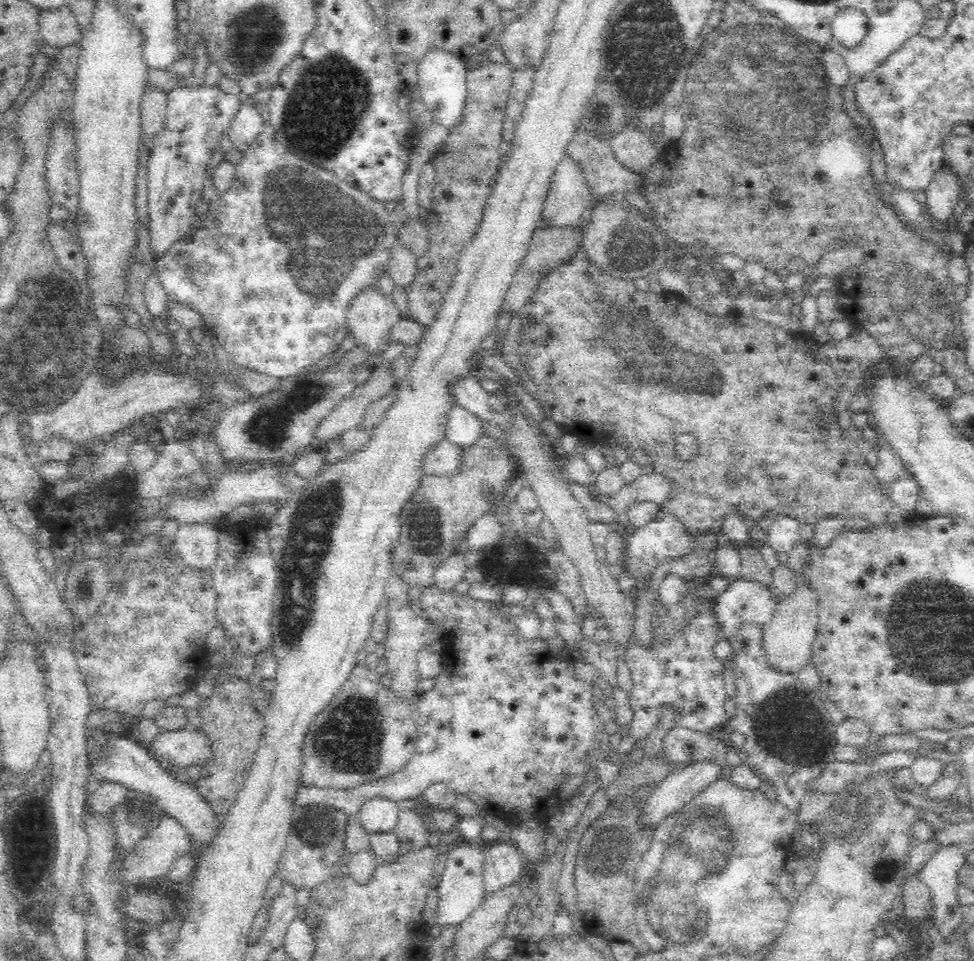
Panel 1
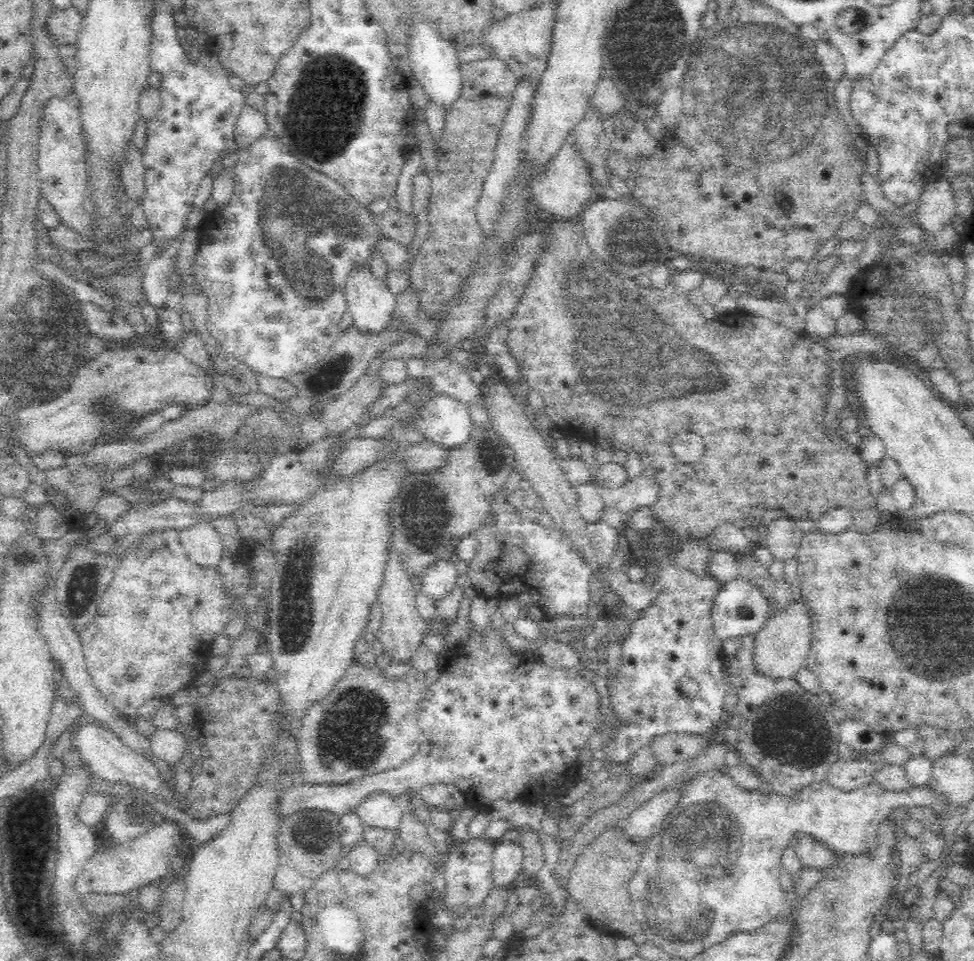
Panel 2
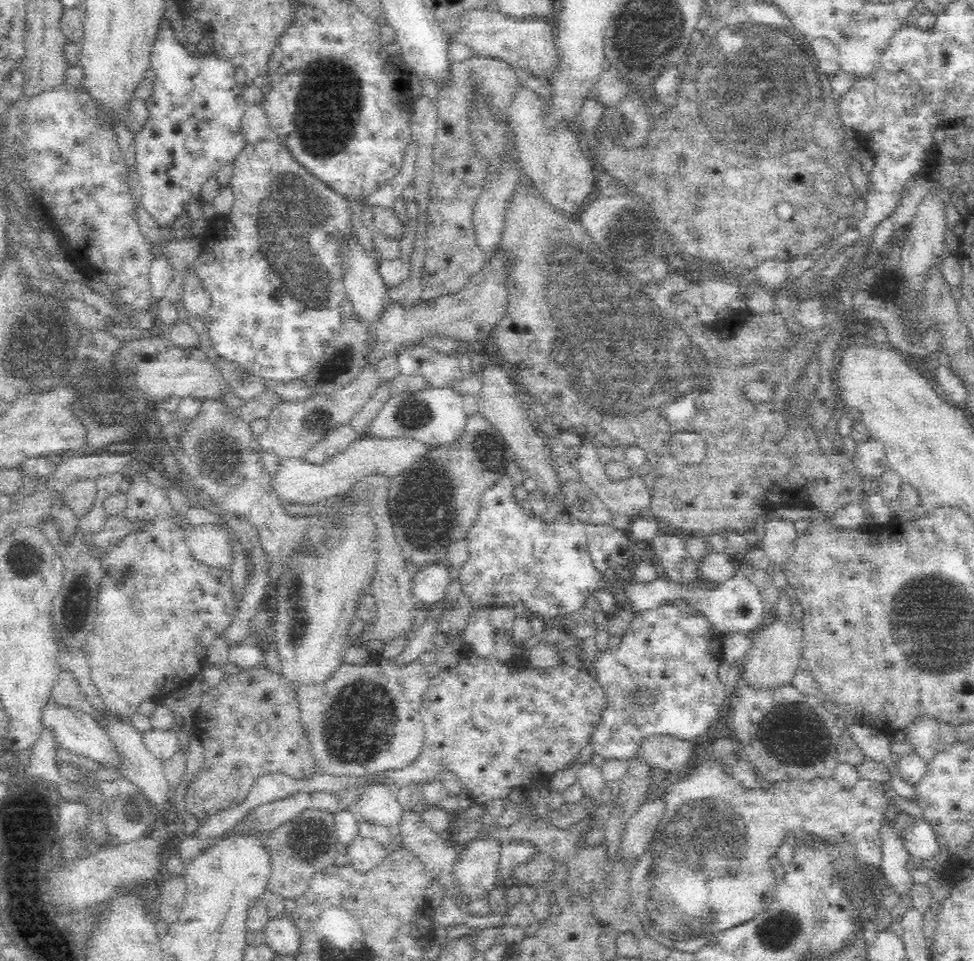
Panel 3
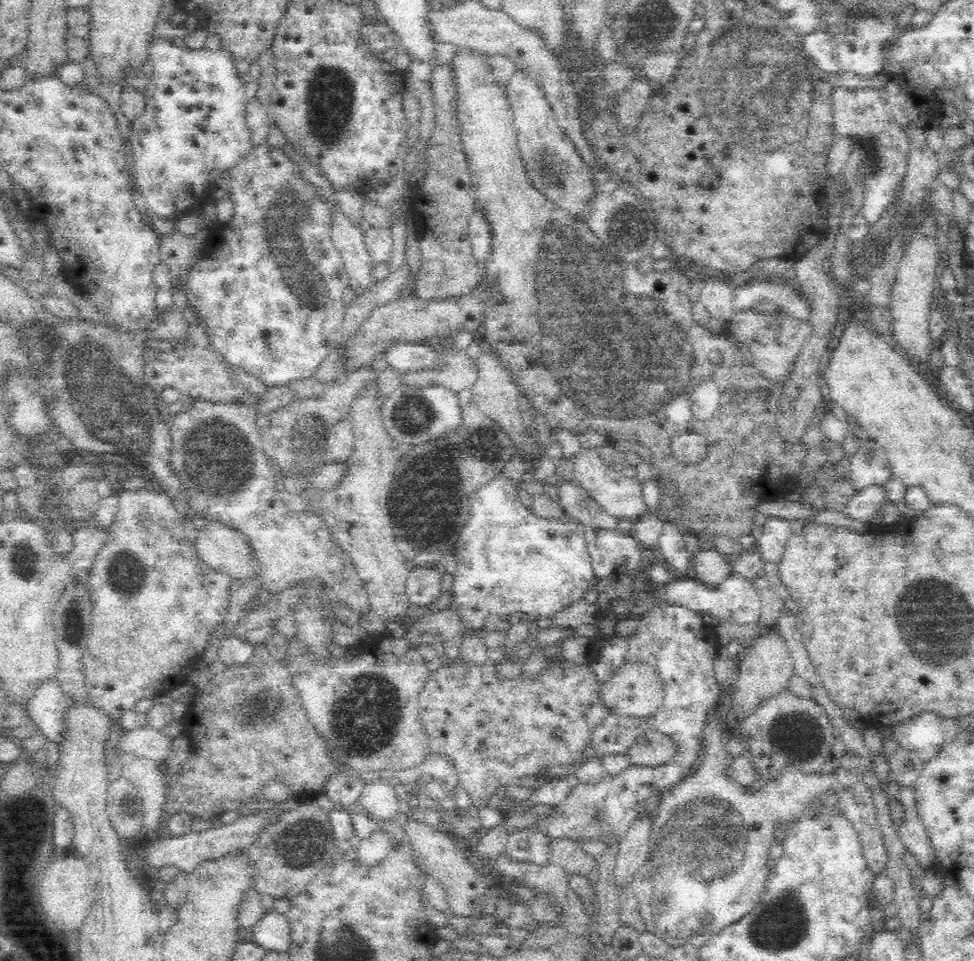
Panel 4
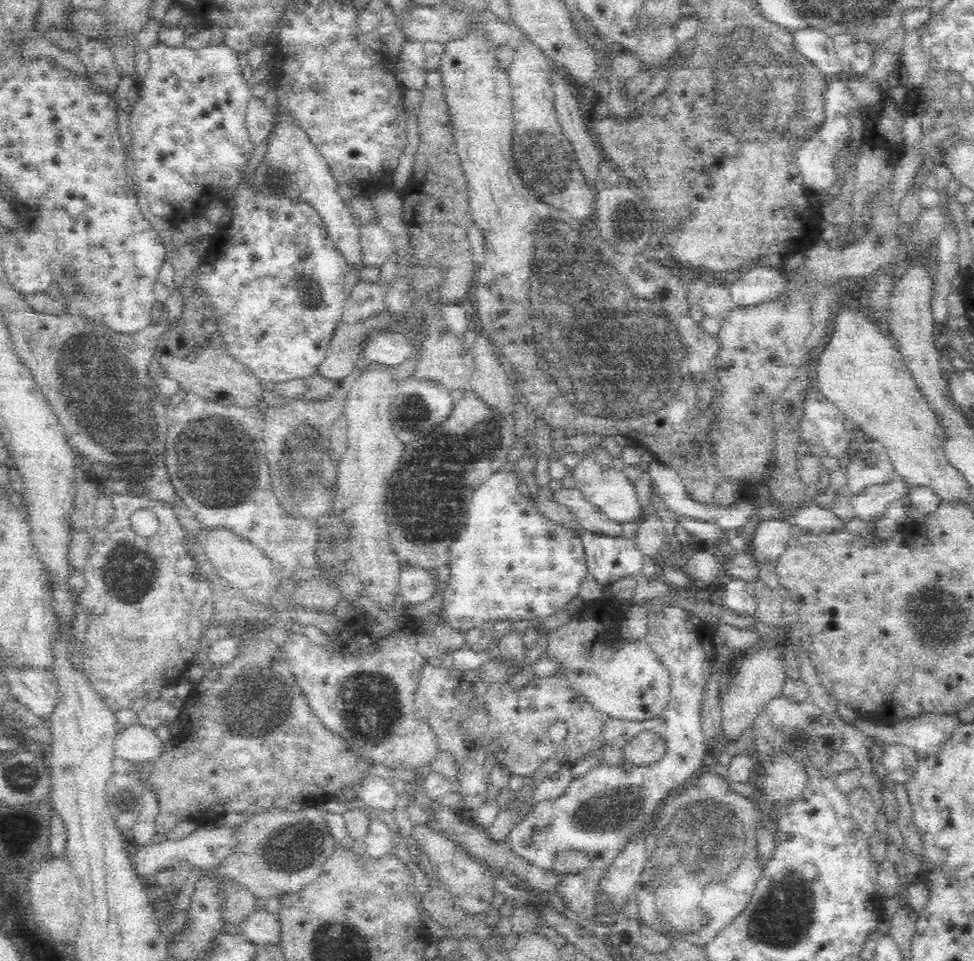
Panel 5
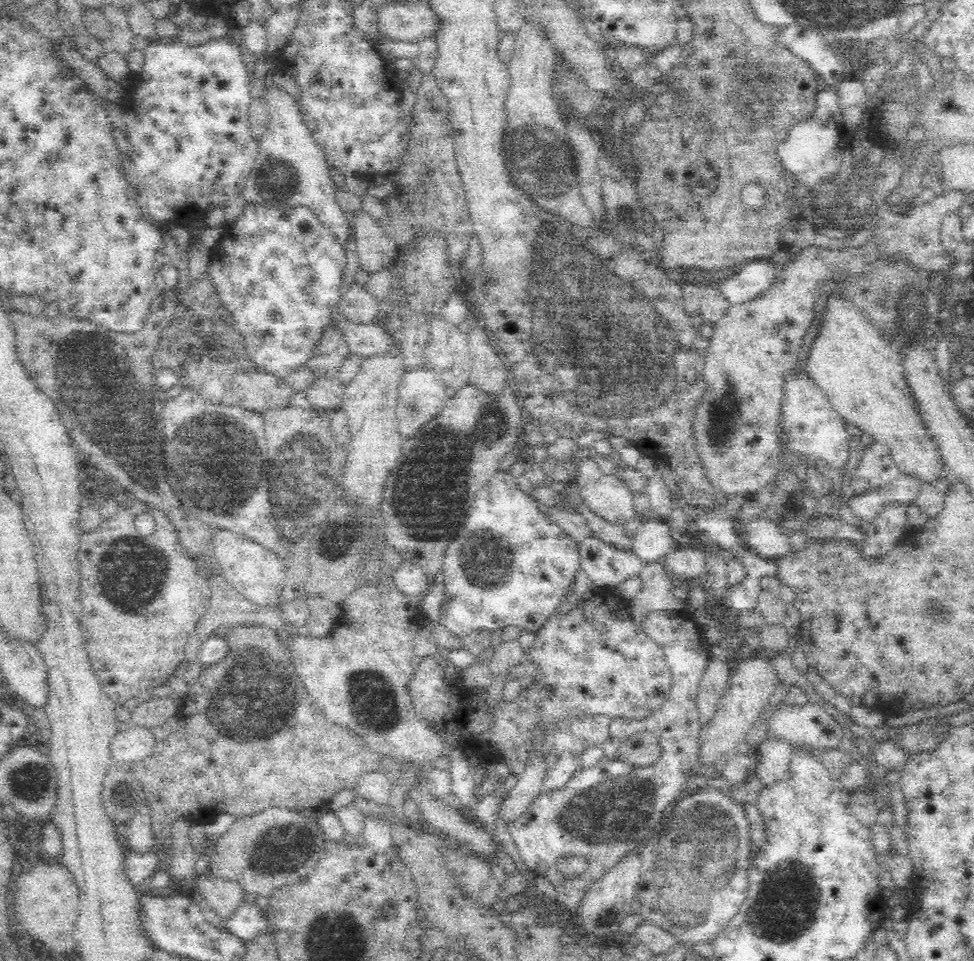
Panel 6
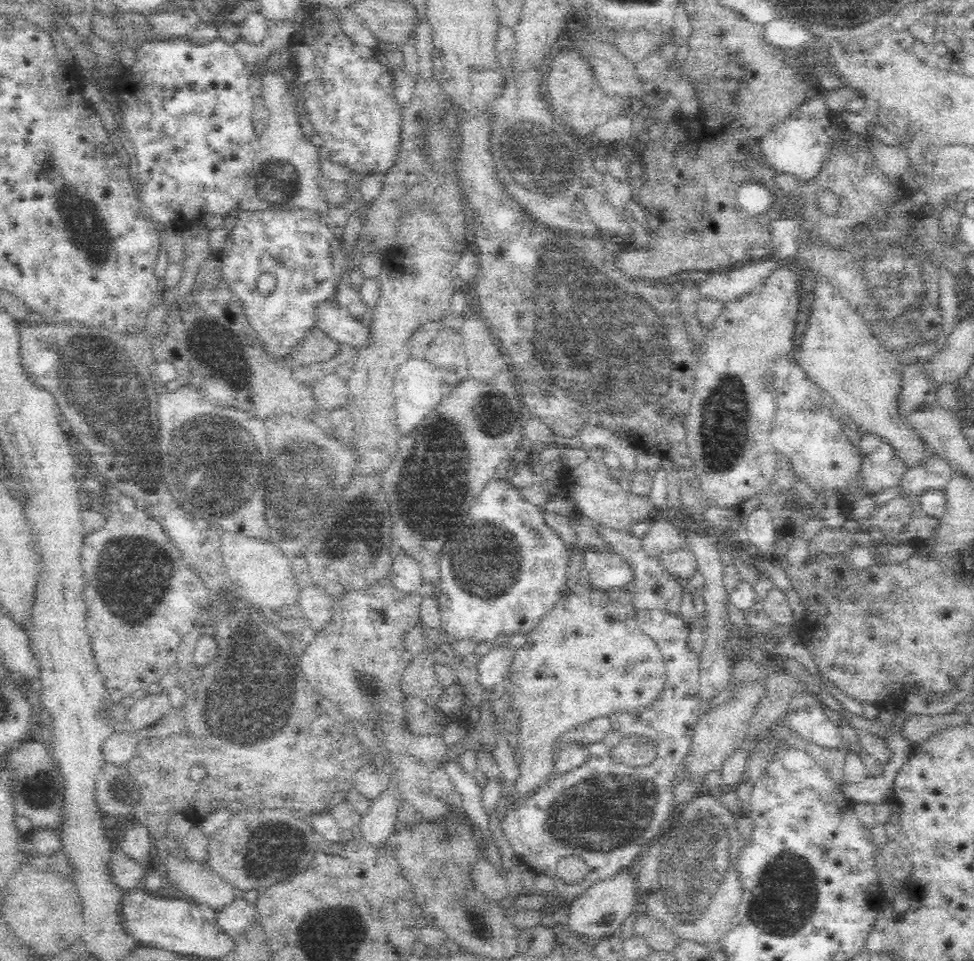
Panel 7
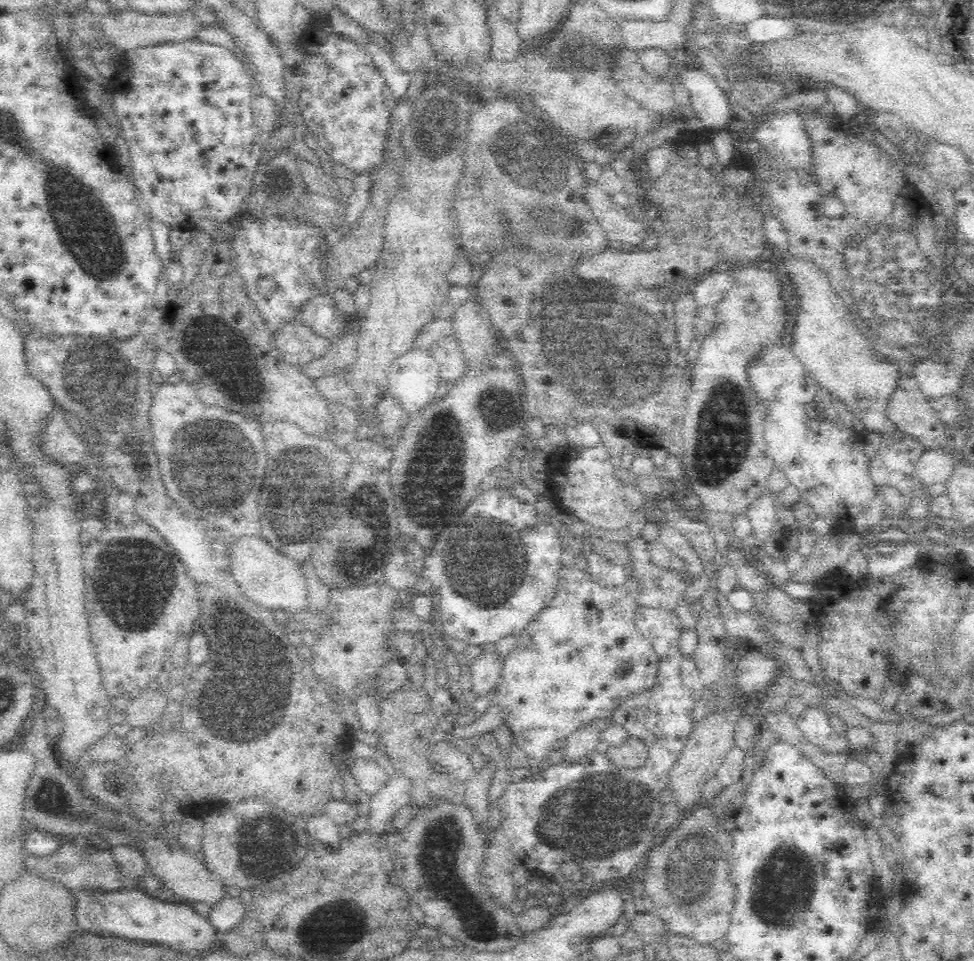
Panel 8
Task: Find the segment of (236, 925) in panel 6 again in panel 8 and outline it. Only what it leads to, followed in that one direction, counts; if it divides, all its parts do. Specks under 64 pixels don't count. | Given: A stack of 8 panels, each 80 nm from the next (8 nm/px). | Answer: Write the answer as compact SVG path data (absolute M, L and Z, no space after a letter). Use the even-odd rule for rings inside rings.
M230 894L223 895L212 903L208 905L210 910L208 910L205 920L218 932L232 928L243 918L245 906L239 897L230 897Z

